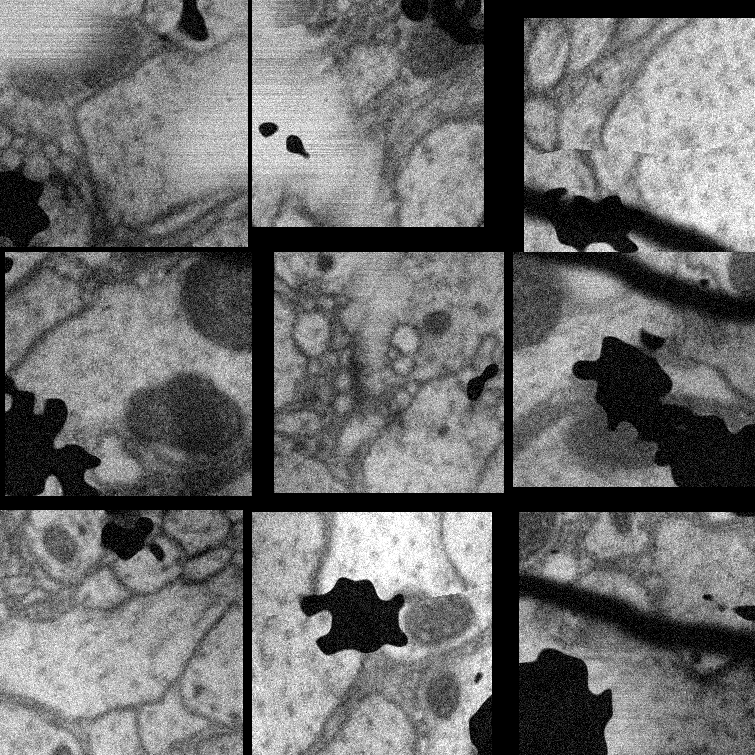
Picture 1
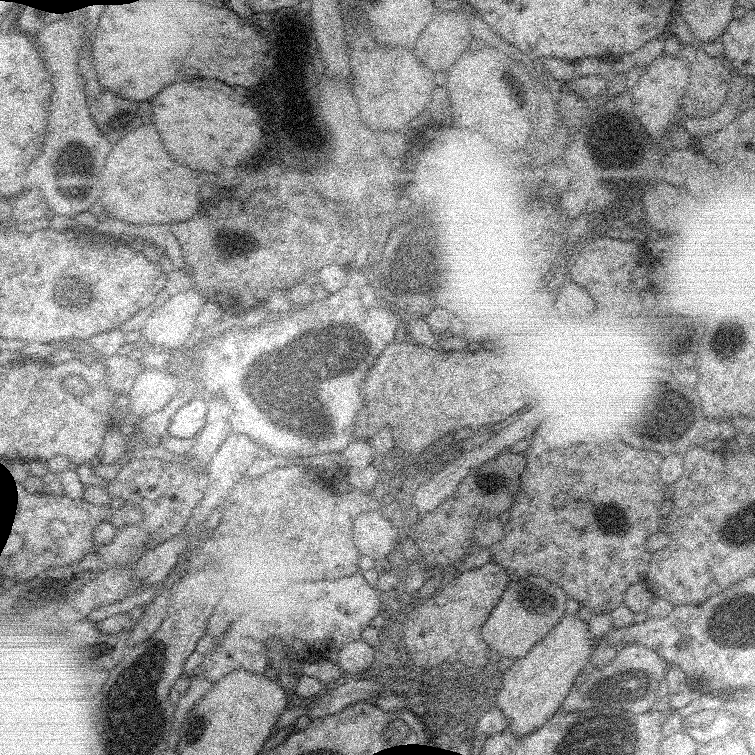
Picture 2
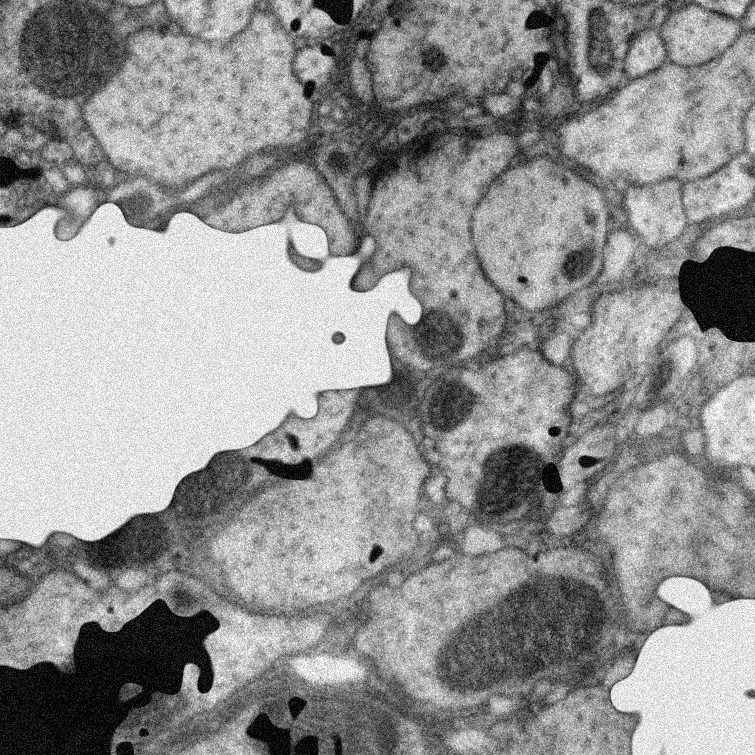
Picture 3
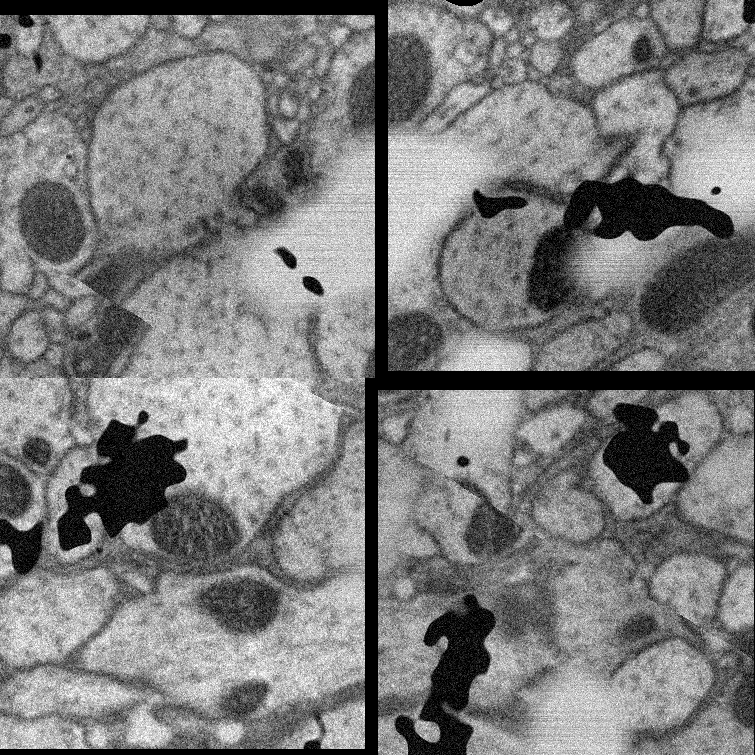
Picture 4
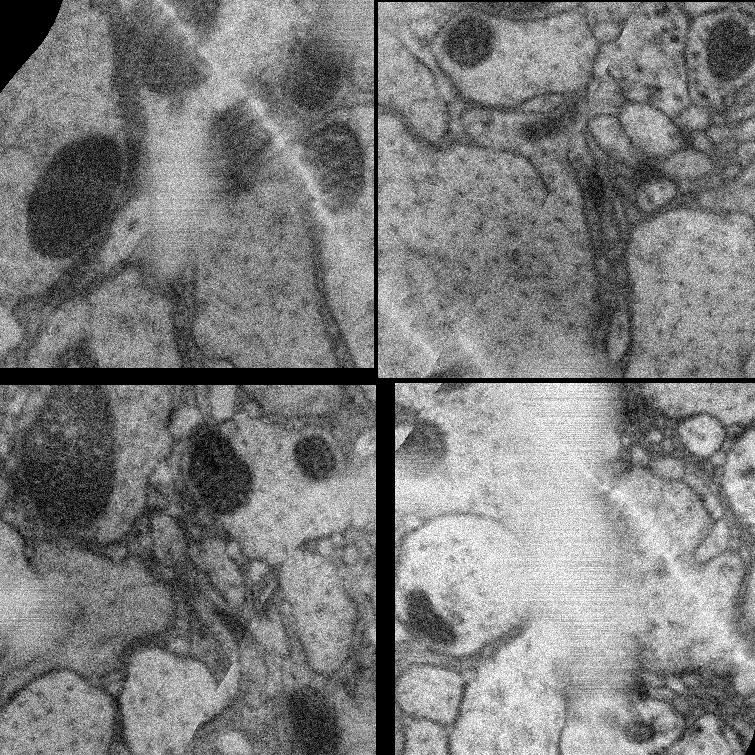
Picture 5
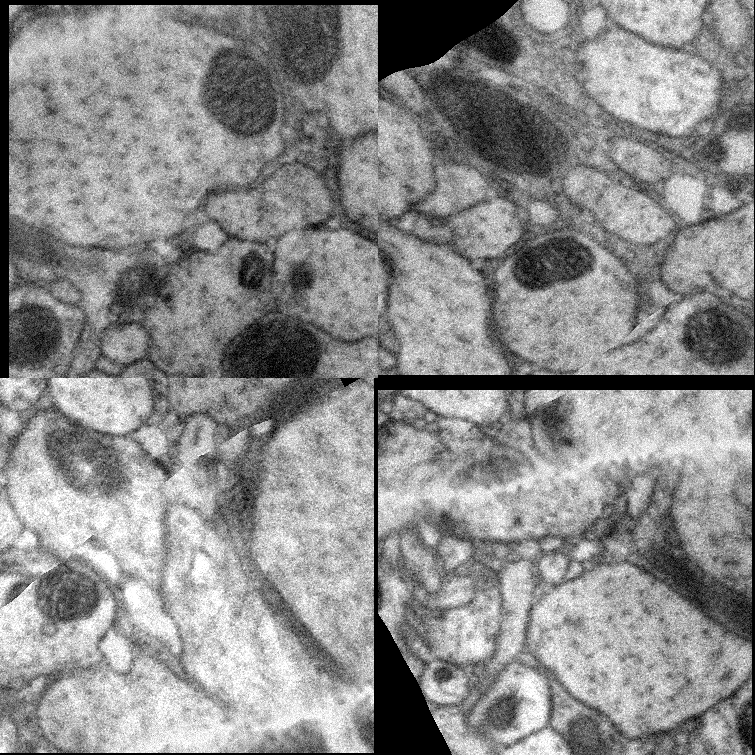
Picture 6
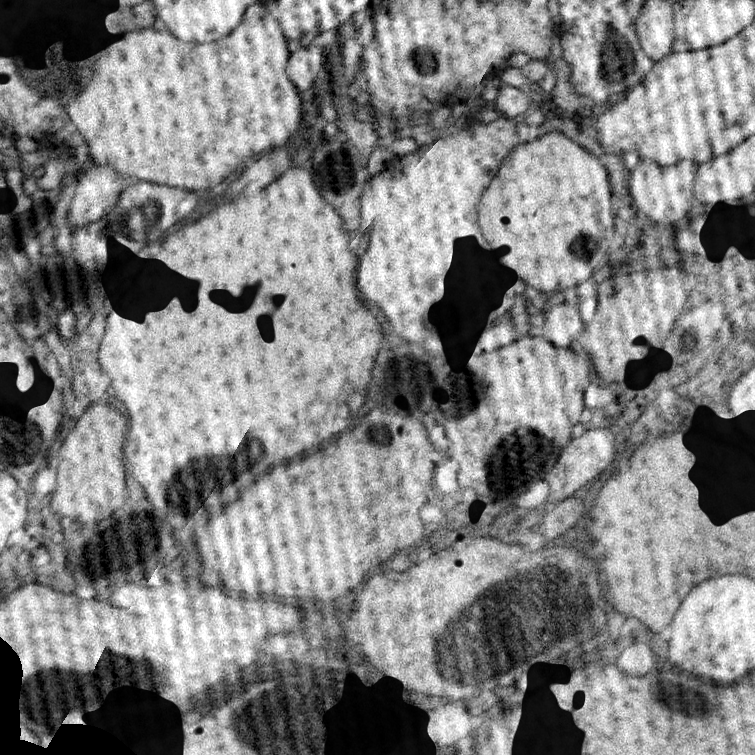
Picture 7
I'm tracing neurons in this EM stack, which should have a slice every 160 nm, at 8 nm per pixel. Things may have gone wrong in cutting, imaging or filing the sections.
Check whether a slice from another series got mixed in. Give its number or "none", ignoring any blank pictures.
2

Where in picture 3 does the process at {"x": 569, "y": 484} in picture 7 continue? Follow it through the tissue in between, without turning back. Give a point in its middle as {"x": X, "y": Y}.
{"x": 596, "y": 450}

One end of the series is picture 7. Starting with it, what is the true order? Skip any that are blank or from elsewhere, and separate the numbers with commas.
7, 3, 5, 1, 6, 4

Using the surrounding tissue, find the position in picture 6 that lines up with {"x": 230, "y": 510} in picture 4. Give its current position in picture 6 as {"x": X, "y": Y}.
{"x": 218, "y": 67}

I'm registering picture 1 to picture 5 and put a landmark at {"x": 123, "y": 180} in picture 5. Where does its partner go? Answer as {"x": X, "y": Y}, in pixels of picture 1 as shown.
{"x": 578, "y": 404}

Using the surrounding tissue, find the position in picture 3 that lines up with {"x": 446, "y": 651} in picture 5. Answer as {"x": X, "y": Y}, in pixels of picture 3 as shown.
{"x": 609, "y": 225}

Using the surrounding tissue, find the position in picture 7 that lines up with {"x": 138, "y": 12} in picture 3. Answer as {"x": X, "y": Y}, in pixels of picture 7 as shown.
{"x": 130, "y": 24}

